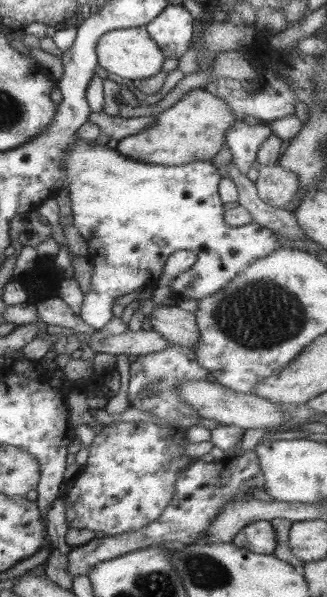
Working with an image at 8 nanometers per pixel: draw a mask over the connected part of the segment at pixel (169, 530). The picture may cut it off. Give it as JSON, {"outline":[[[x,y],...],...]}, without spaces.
{"outline":[[[245,451],[244,455],[205,462],[200,459],[192,466],[184,469],[174,484],[174,494],[170,504],[164,508],[156,521],[146,527],[118,534],[91,539],[81,546],[72,547],[68,552],[68,575],[70,579],[88,575],[90,569],[102,561],[110,561],[132,551],[168,543],[192,544],[200,541],[204,528],[212,522],[212,518],[226,506],[232,498],[242,498],[250,493],[253,487],[263,487],[266,479],[258,463],[255,451]]]}

